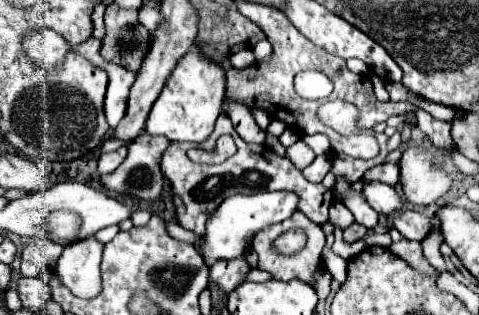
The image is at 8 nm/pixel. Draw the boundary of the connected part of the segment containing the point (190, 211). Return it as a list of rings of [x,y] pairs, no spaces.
[[[220,115],[214,137],[218,137],[222,133],[230,133],[236,141],[236,147],[238,147],[238,151],[230,159],[226,159],[224,163],[204,165],[204,163],[190,161],[186,155],[186,151],[190,149],[188,143],[170,143],[168,151],[162,155],[160,169],[162,169],[162,175],[172,185],[172,195],[174,195],[172,201],[176,207],[178,223],[184,229],[204,235],[204,223],[208,219],[208,211],[214,211],[228,195],[258,193],[258,191],[296,191],[300,197],[300,209],[310,221],[316,225],[324,225],[328,221],[328,209],[334,201],[334,195],[328,193],[328,189],[324,189],[322,183],[306,181],[302,177],[302,173],[290,163],[290,159],[276,155],[270,147],[252,145],[252,143],[242,141],[226,115]]]

